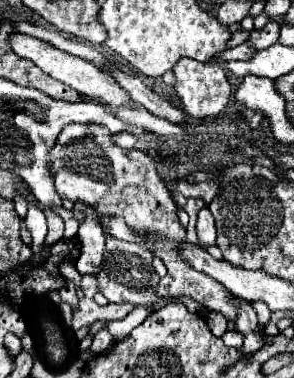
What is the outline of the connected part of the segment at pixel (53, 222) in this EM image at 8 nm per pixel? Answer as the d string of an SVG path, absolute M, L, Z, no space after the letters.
M42 210L46 214L48 220L48 236L46 236L46 256L48 256L48 248L52 244L56 244L62 236L64 236L64 220L58 218L58 214L54 214L54 210Z

